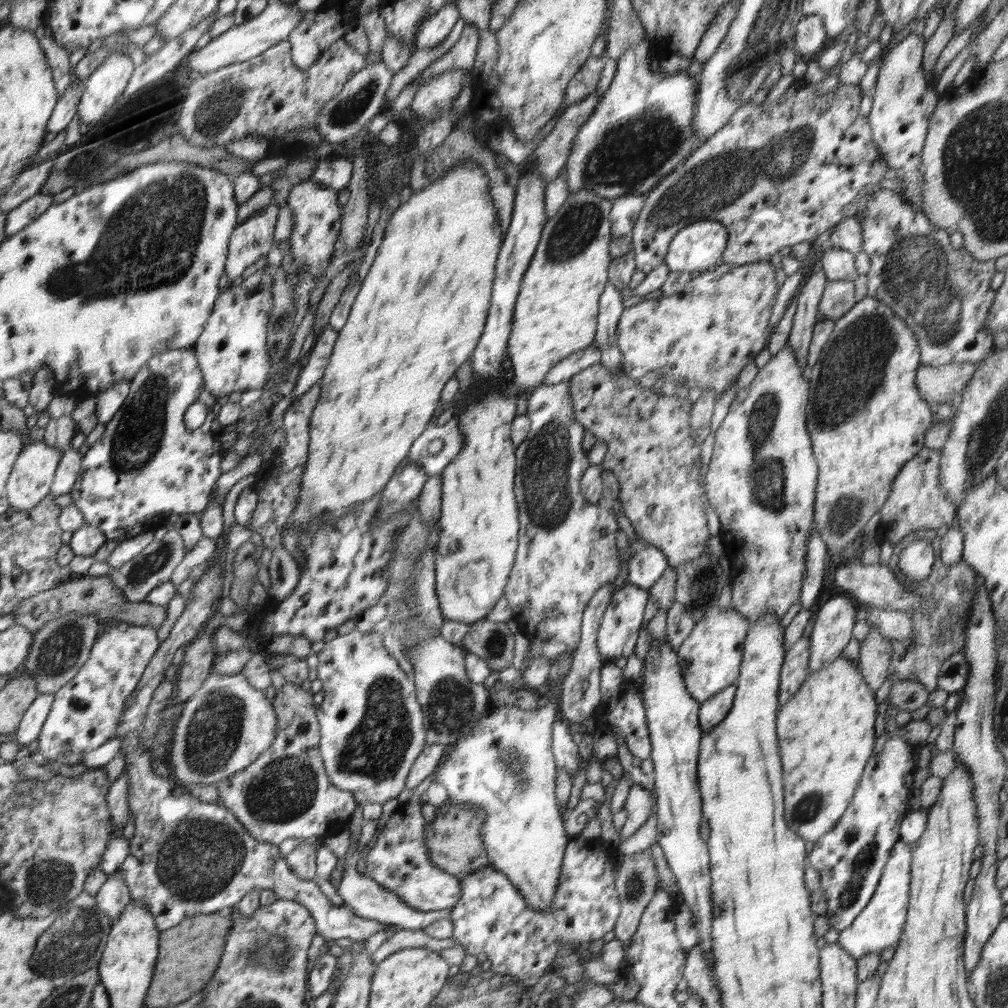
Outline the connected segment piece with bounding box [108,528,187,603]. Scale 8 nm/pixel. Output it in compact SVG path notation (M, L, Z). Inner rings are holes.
M173 529L168 531L163 538L153 541L139 552L132 560L123 564L118 570L111 571L108 575L116 587L122 591L128 602L139 603L145 600L148 593L157 585L168 582L171 574L175 571L177 564L185 557L187 552L184 549L182 535Z

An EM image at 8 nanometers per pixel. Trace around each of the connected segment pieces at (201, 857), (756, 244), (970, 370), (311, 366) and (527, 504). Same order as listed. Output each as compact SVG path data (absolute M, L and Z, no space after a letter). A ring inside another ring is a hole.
M219 539L219 546L213 562L204 574L195 580L195 589L191 598L187 600L185 609L172 627L170 635L164 642L160 643L159 650L155 657L151 658L148 668L143 672L139 680L138 688L127 701L127 708L123 711L123 717L120 718L118 730L115 737L120 740L120 749L118 756L125 757L126 772L128 775L128 801L129 812L134 814L135 831L133 838L129 840L129 856L120 866L117 877L124 879L129 886L131 900L144 903L155 917L155 925L160 930L168 930L180 924L184 918L194 917L196 915L210 914L229 910L232 906L238 906L243 898L256 888L270 889L277 894L278 899L295 900L303 903L305 907L315 917L316 926L319 929L320 936L326 940L336 941L339 938L350 938L353 942L358 939L368 940L372 934L389 928L390 934L398 928L395 925L383 925L377 920L362 918L357 915L349 906L332 905L330 900L314 880L301 879L294 871L287 866L287 862L279 845L273 845L269 842L260 842L247 831L247 827L236 818L232 811L225 809L220 803L200 802L199 799L193 798L185 787L175 784L171 780L160 777L154 773L151 763L150 751L144 751L144 747L138 745L144 732L144 722L146 720L146 709L150 704L154 689L164 679L164 673L177 648L184 645L192 638L196 632L204 626L208 620L214 602L220 596L222 590L222 570L220 570L220 561L226 556L226 548L223 548L222 539Z
M847 83L841 84L835 92L827 93L821 97L822 100L816 98L816 102L820 102L820 108L824 110L824 116L818 116L818 118L808 118L808 112L804 112L804 108L808 108L808 98L810 100L814 98L814 92L812 92L810 84L806 88L804 96L802 96L802 90L798 90L796 94L788 97L786 101L776 101L769 107L766 107L765 101L760 105L752 105L750 102L742 105L718 132L715 132L708 140L700 144L676 170L665 176L644 196L645 203L643 204L643 209L640 211L639 217L636 219L635 225L630 232L632 236L631 249L634 252L636 270L640 270L640 272L646 273L646 275L652 273L665 260L670 243L672 243L676 233L685 226L690 226L694 222L703 220L716 220L722 222L728 228L728 246L726 246L726 250L722 254L720 263L741 266L751 265L755 262L771 262L773 256L785 247L792 247L800 242L810 242L812 244L820 234L839 223L843 219L841 212L844 210L844 206L852 204L852 200L854 200L862 186L866 187L870 183L880 184L880 180L884 180L884 178L894 179L894 174L890 174L890 169L883 161L885 158L881 158L880 151L876 148L876 144L873 143L872 129L868 124L867 117L859 115L862 98L860 86Z
M983 361L949 362L942 366L921 365L916 372L916 388L921 397L936 410L940 404L951 402L955 395L964 392Z
M325 328L324 346L315 346L311 348L310 358L306 368L301 370L298 382L295 384L294 394L296 398L302 397L312 389L312 386L318 385L327 371L327 365L330 364L330 358L337 339L337 333L334 329Z
M568 381L560 382L554 386L540 386L531 390L531 396L528 399L527 415L531 422L528 436L516 447L516 472L515 472L515 497L519 512L519 533L517 542L517 553L515 556L515 563L513 564L508 582L506 583L503 596L508 599L509 605L512 609L512 620L519 624L519 632L522 632L526 638L530 640L529 648L531 648L532 662L536 657L542 655L551 660L551 666L557 662L558 657L562 657L564 653L575 653L579 640L581 639L581 622L583 619L583 612L593 597L593 594L606 583L614 582L620 570L618 547L616 547L616 534L620 531L616 514L612 509L608 510L599 507L598 504L590 504L580 492L579 482L584 474L584 471L590 465L587 460L587 455L584 452L582 443L585 435L585 428L575 419L573 400L568 390Z

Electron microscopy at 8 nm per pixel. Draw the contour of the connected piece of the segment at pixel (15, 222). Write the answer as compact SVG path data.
M38 193L19 204L14 210L7 213L5 233L7 237L19 233L36 218L40 217L52 204L52 196Z

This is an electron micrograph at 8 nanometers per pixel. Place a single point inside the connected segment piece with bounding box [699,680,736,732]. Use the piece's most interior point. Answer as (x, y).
(714, 710)

